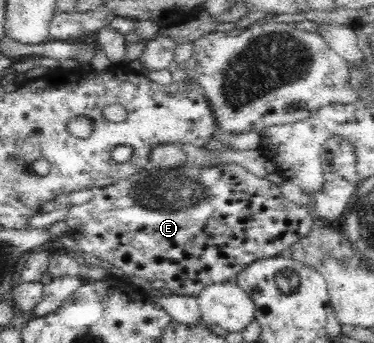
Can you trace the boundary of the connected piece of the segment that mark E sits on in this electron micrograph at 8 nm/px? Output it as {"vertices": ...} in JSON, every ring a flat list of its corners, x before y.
{"vertices":[[236,163,212,165,210,167,188,167,185,165,173,169,148,168,146,171,141,170,140,173,134,174,131,178,120,180,110,186,101,187,94,192,94,196,88,202,72,206,65,221,67,226,66,234,78,244,81,253,86,252,86,254,92,254,92,256,97,256,104,261,108,260,113,266,121,268,125,272,125,279,129,280,133,276,141,276,148,282,164,280,166,286,174,294,195,297,203,288,211,284,235,280,237,274,254,261,280,255,284,249,299,241,300,238,304,238,310,232,310,229,318,224,306,207,298,206,284,197,278,185,268,182,266,178,258,178,258,176,248,172,246,168]]}

